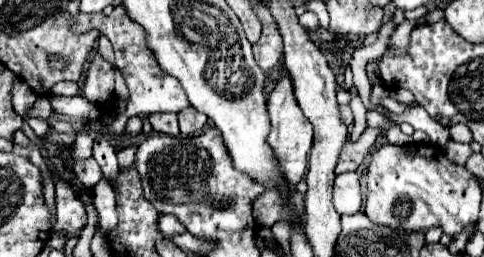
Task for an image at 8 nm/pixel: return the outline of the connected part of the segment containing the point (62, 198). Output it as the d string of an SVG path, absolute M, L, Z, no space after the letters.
M64 180L56 182L56 208L56 230L62 230L70 236L80 234L80 230L86 226L86 210L84 204L74 194L74 190L70 188L70 184Z

